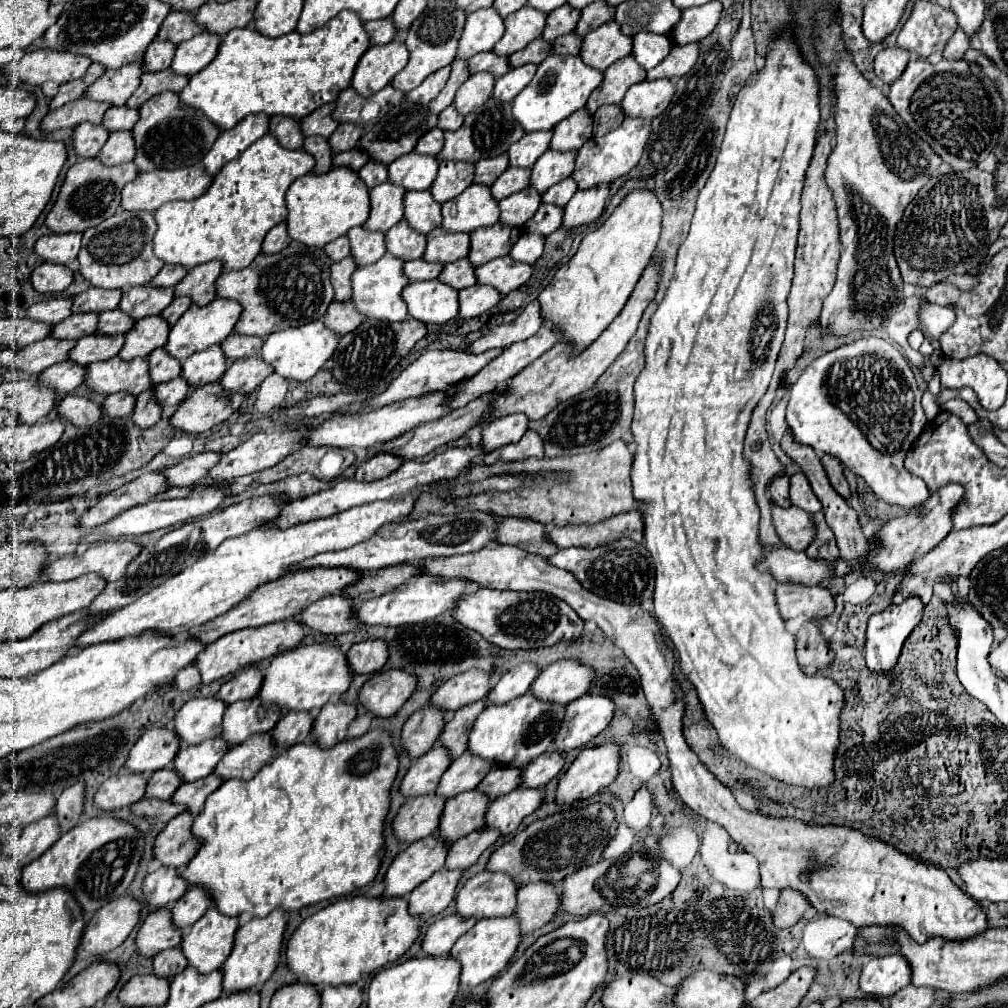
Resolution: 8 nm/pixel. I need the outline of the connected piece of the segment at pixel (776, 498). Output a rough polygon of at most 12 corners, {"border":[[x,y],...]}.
{"border":[[783,474],[773,478],[769,486],[771,500],[787,508],[789,478]]}

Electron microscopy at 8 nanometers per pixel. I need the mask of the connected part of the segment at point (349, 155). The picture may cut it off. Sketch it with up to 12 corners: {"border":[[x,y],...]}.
{"border":[[349,150],[333,156],[333,166],[347,166],[353,172],[363,168],[367,154]]}

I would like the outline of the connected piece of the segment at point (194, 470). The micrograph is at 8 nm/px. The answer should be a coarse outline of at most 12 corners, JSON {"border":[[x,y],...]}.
{"border":[[203,452],[163,470],[171,486],[193,486],[223,452]]}

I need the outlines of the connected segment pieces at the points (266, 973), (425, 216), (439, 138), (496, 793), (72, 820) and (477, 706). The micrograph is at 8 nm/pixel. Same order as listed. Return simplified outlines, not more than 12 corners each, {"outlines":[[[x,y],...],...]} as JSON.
{"outlines":[[[283,910],[237,930],[225,994],[259,990],[279,960]],[[429,190],[403,198],[407,224],[421,234],[441,226]],[[429,130],[413,152],[435,156],[443,148],[443,132]],[[493,768],[475,790],[495,800],[517,788],[519,770]],[[83,786],[63,790],[53,814],[61,834],[79,822]],[[485,702],[459,708],[443,726],[439,744],[455,760],[467,750],[471,722]]]}

